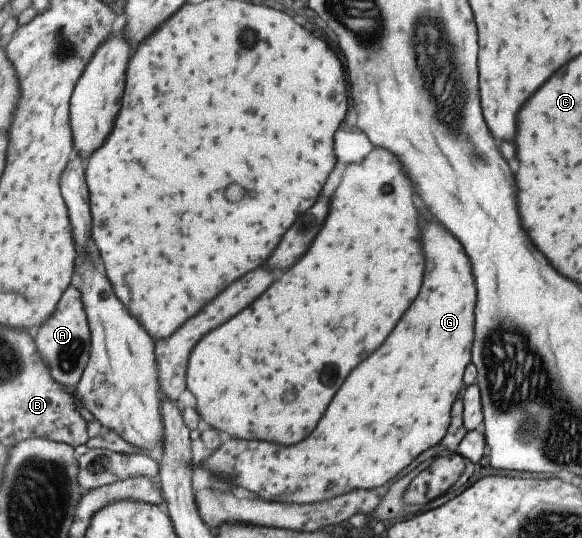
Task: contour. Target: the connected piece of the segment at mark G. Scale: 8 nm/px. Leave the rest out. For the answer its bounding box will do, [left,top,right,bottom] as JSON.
[200,223,476,503]

